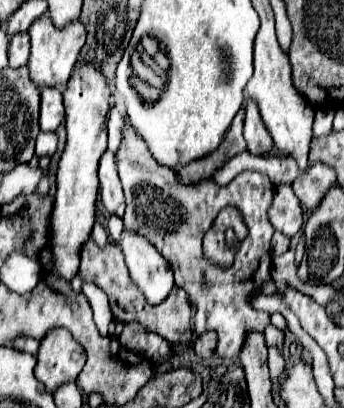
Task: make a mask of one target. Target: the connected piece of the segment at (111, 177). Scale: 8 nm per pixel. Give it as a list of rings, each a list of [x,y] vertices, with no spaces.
[[[106,150],[104,156],[100,158],[98,176],[100,176],[100,198],[102,198],[104,208],[108,210],[108,214],[116,214],[122,218],[124,208],[126,208],[124,194],[122,194],[118,170],[116,170],[116,158],[110,150]]]

